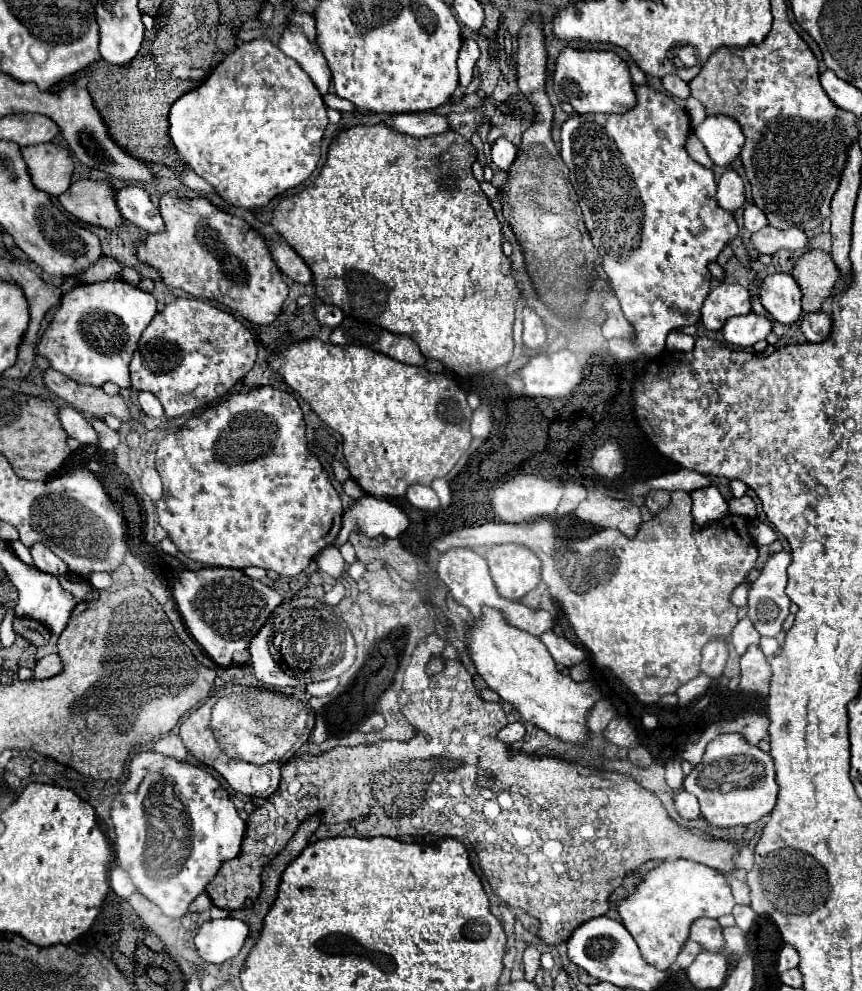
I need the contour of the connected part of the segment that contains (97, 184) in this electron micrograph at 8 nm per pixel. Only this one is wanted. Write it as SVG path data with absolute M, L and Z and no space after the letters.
M80 179L72 183L70 189L58 197L58 201L76 219L114 231L124 223L124 217L116 207L114 191L116 187L112 185L112 179Z

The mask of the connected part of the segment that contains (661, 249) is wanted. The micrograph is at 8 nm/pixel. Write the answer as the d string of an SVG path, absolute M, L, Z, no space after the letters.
M634 85L636 105L622 113L574 115L560 127L560 155L570 169L570 183L578 193L588 233L602 257L602 267L620 301L626 319L634 325L634 339L610 339L608 353L616 363L636 357L656 357L664 351L670 331L696 325L700 307L710 291L712 275L708 263L738 235L732 213L716 203L716 181L712 169L692 161L684 143L692 131L688 113L668 95L648 87Z

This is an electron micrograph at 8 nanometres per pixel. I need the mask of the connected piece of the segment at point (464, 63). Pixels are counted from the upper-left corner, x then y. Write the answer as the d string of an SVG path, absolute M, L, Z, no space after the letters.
M464 39L464 45L460 49L460 59L458 59L459 85L450 105L456 105L456 103L462 101L468 85L473 80L473 69L479 57L480 50L478 45L472 43L470 39Z

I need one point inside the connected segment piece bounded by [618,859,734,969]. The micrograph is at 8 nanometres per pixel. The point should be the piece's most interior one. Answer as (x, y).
(659, 913)

